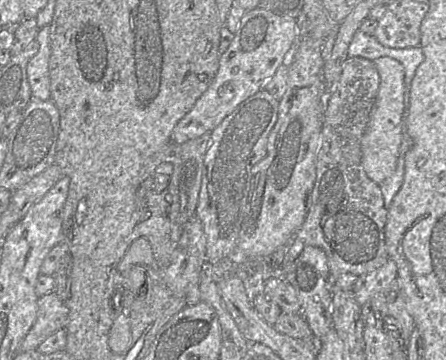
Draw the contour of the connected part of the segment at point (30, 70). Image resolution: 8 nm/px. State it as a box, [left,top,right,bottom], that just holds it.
[27,25,51,101]

